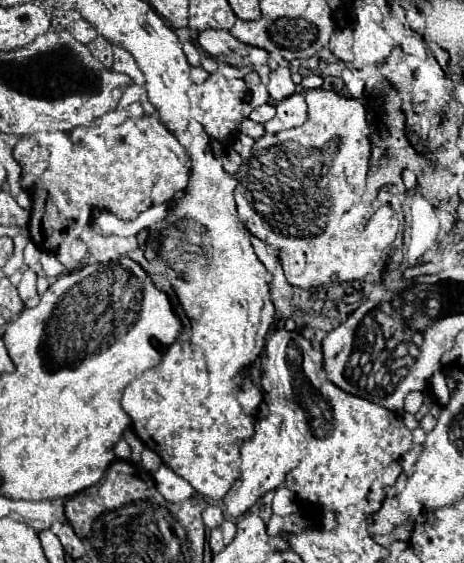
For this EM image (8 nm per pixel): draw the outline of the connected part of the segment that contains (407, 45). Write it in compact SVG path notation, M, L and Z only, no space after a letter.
M408 37L408 39L402 43L402 51L404 51L404 53L410 53L410 55L416 55L416 57L420 57L420 59L426 59L426 55L428 55L424 41L418 39L418 37Z

